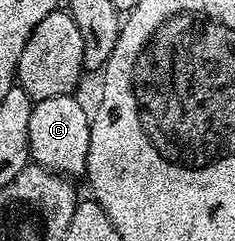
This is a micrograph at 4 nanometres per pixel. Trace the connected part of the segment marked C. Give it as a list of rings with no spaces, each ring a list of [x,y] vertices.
[[[54,95],[54,99],[42,99],[33,104],[30,111],[30,147],[31,160],[43,169],[52,169],[69,178],[83,174],[88,168],[90,151],[89,110],[84,110],[82,102],[76,95]]]

